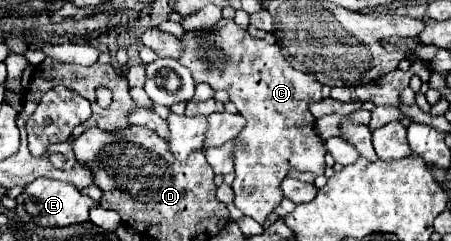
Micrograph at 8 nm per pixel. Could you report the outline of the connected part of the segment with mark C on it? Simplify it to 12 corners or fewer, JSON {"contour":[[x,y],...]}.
{"contour":[[228,20],[180,64],[246,128],[234,204],[264,224],[288,170],[324,174],[322,84]]}

